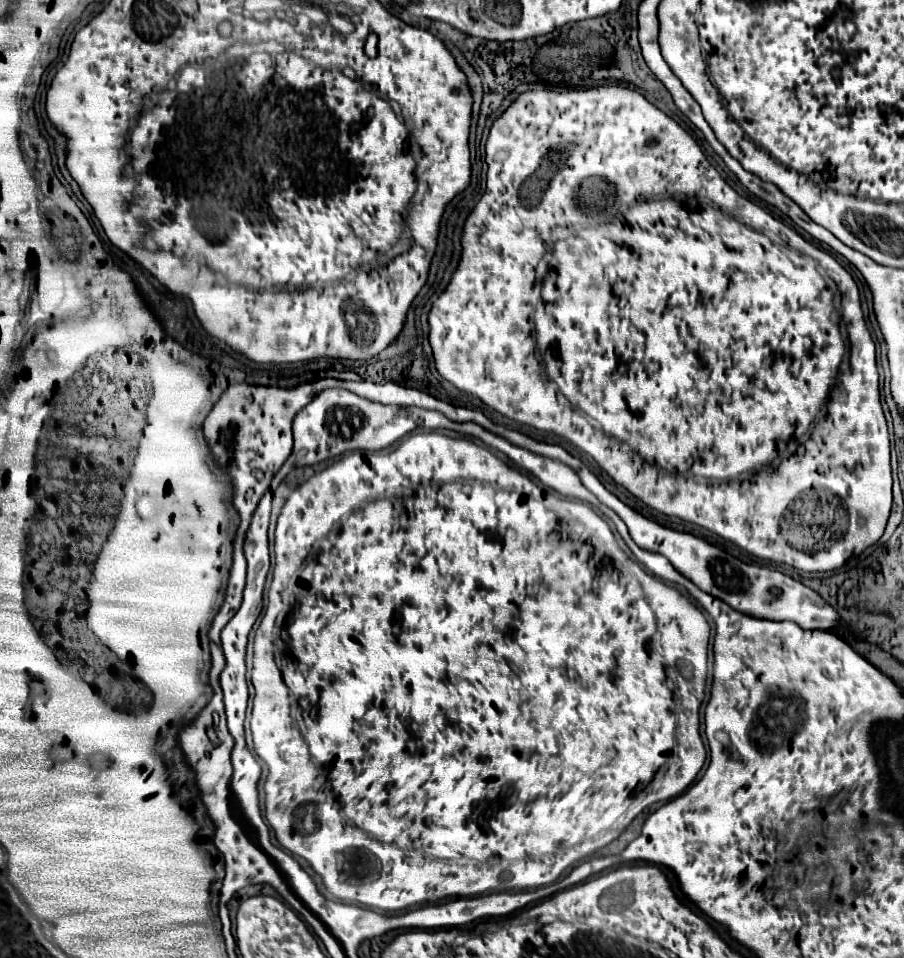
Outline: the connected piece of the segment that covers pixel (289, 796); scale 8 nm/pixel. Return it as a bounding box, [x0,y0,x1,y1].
[244,432,715,914]

